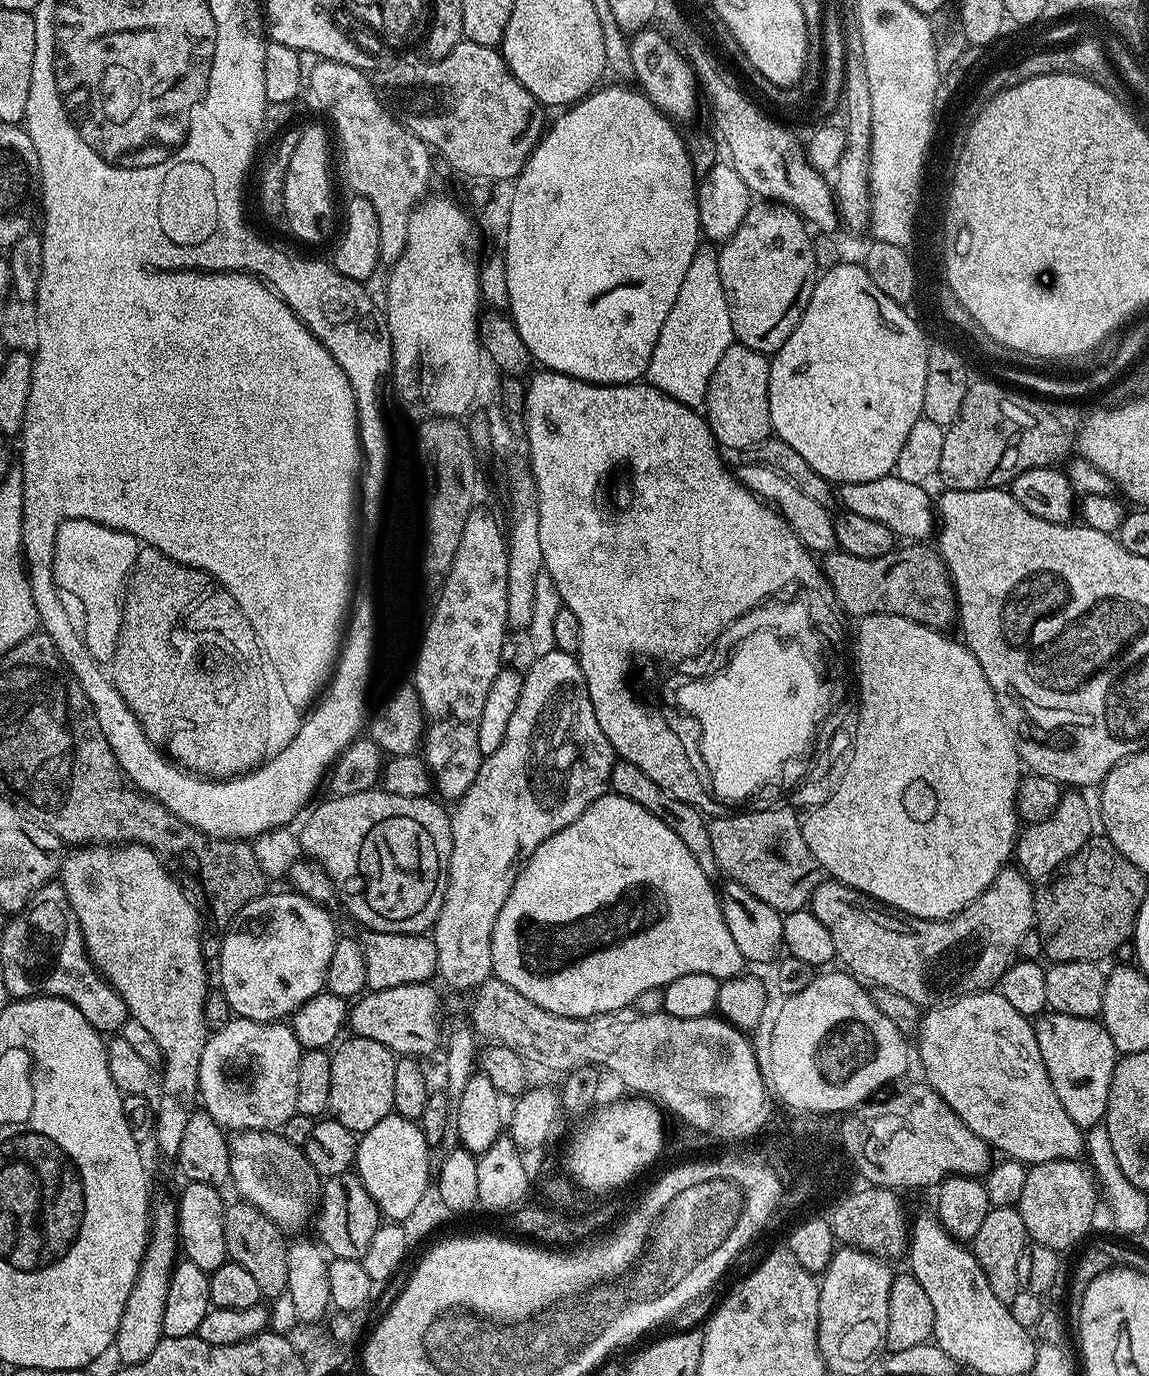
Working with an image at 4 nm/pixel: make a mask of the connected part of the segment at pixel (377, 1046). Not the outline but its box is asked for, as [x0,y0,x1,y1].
[328,1036,397,1134]

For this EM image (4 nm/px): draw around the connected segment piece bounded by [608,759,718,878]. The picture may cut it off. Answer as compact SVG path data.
M617 759L616 763L612 765L608 783L615 795L638 802L638 806L650 810L650 814L654 814L654 818L666 822L666 826L670 826L670 830L674 830L674 834L678 834L682 846L686 846L686 850L690 850L690 854L694 854L694 862L698 862L698 866L702 866L704 873L710 878L717 875L714 846L710 846L709 821L706 819L705 813L674 798L674 794L662 790L662 786L658 786L658 782L653 782L647 774L642 774L642 770L638 770L638 766L634 766L634 762Z

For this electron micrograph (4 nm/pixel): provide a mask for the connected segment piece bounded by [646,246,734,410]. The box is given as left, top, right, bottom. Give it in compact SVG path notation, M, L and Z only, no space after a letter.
M702 246L694 254L686 278L682 278L678 298L674 298L674 306L670 306L666 322L662 322L662 334L654 342L654 354L650 354L646 373L647 383L652 387L693 410L707 401L714 366L722 362L722 354L734 342L726 294L718 274L719 261L717 249L712 246Z

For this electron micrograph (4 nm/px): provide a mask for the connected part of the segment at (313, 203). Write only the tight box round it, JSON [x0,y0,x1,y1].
[284,124,332,244]

